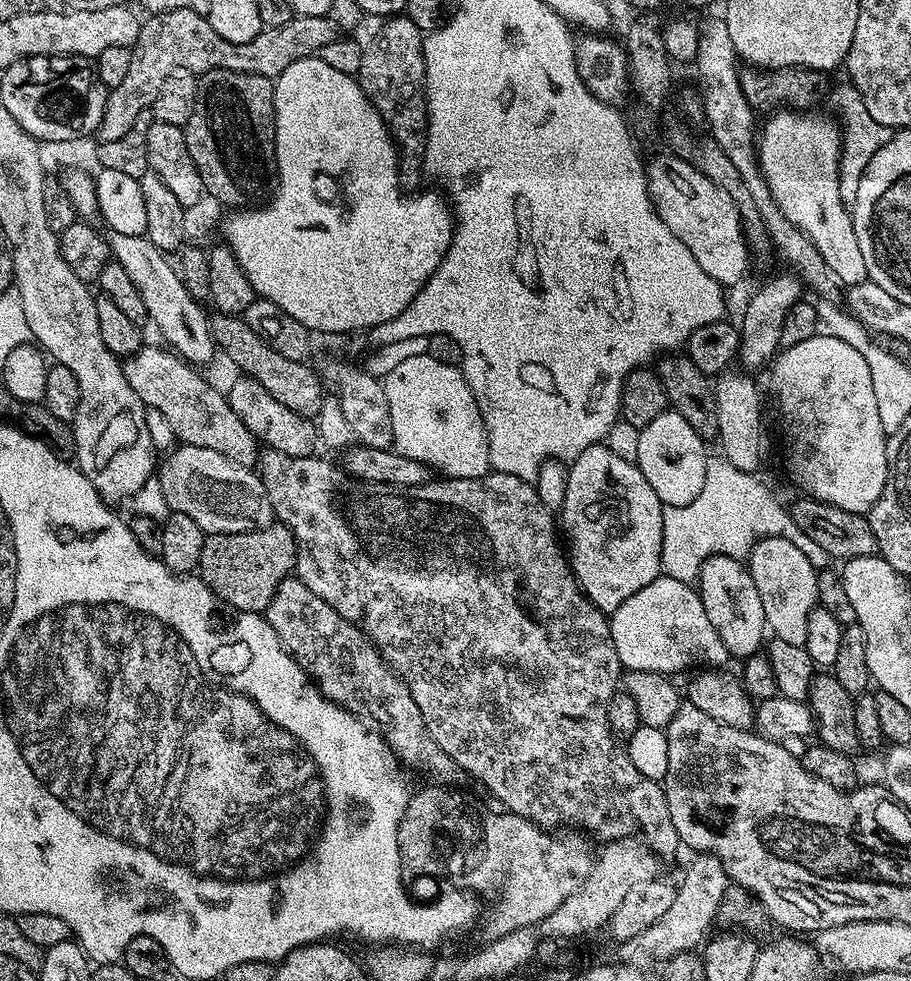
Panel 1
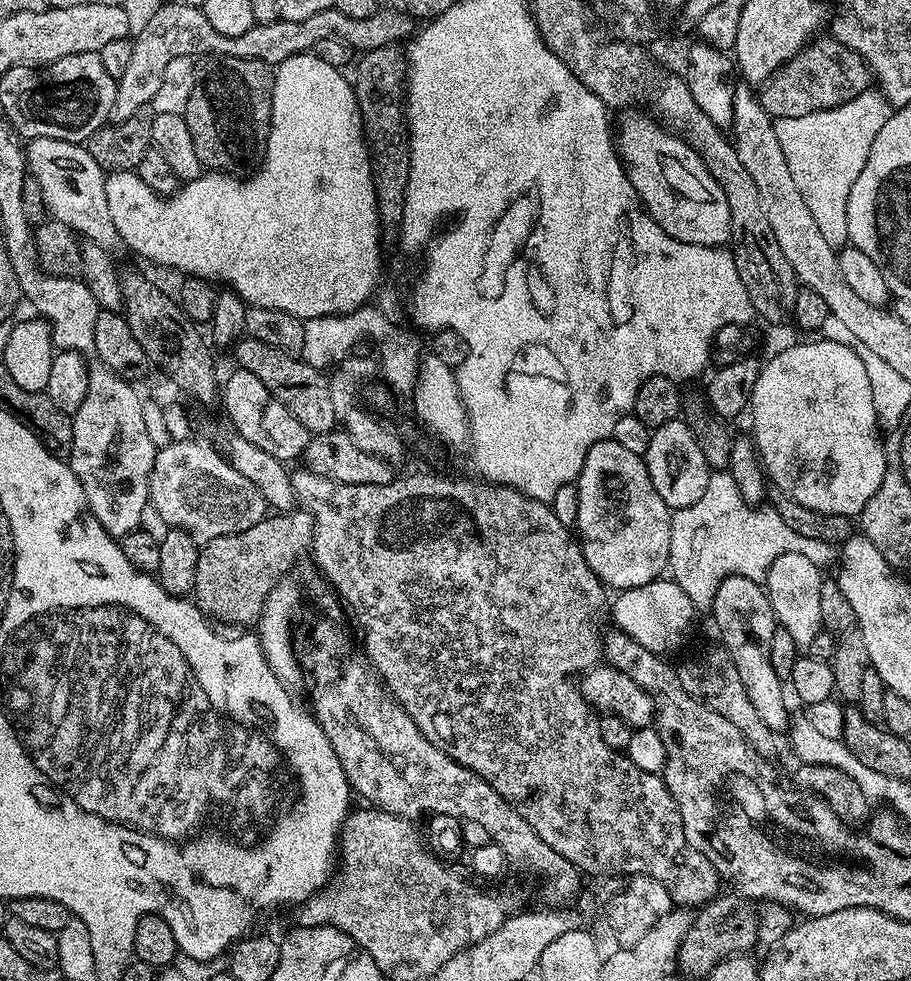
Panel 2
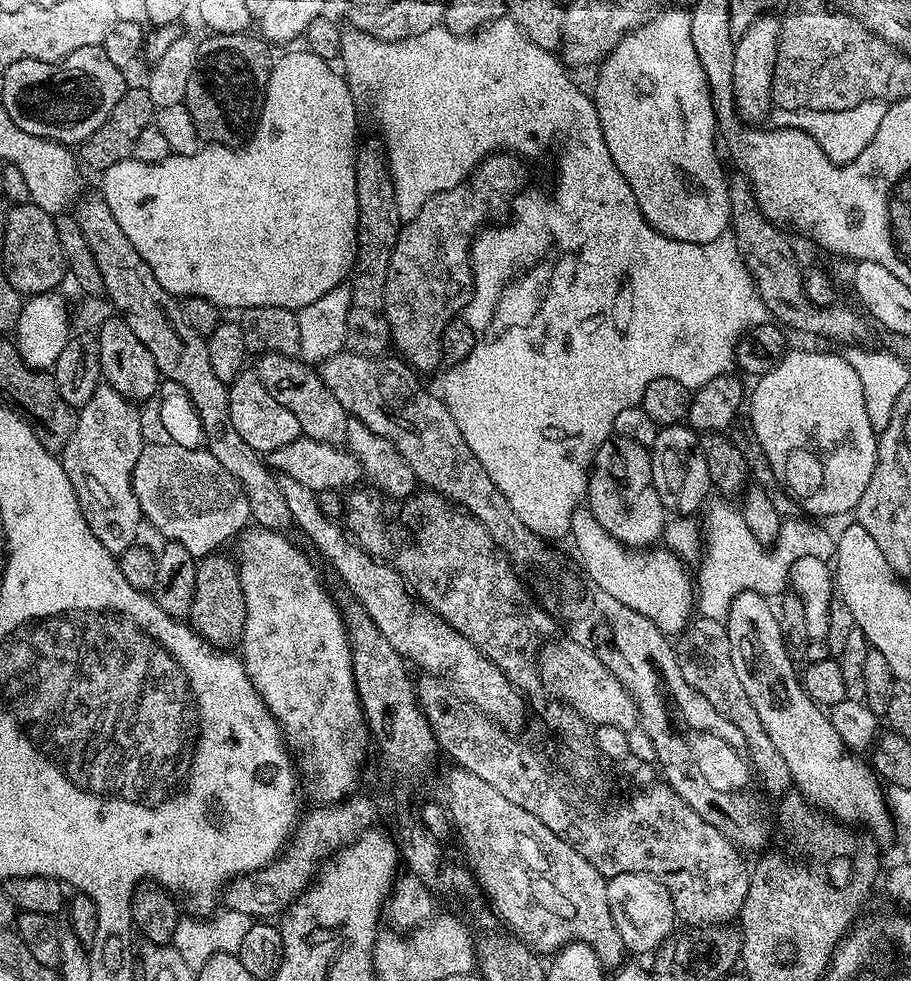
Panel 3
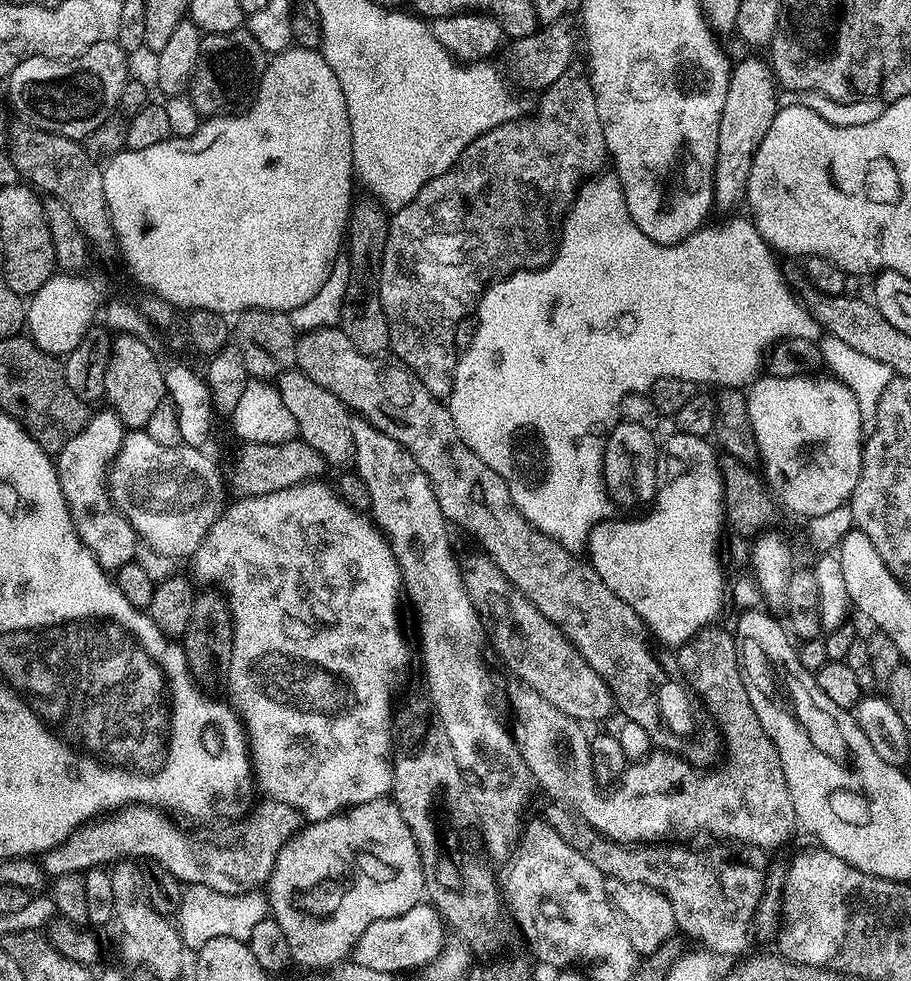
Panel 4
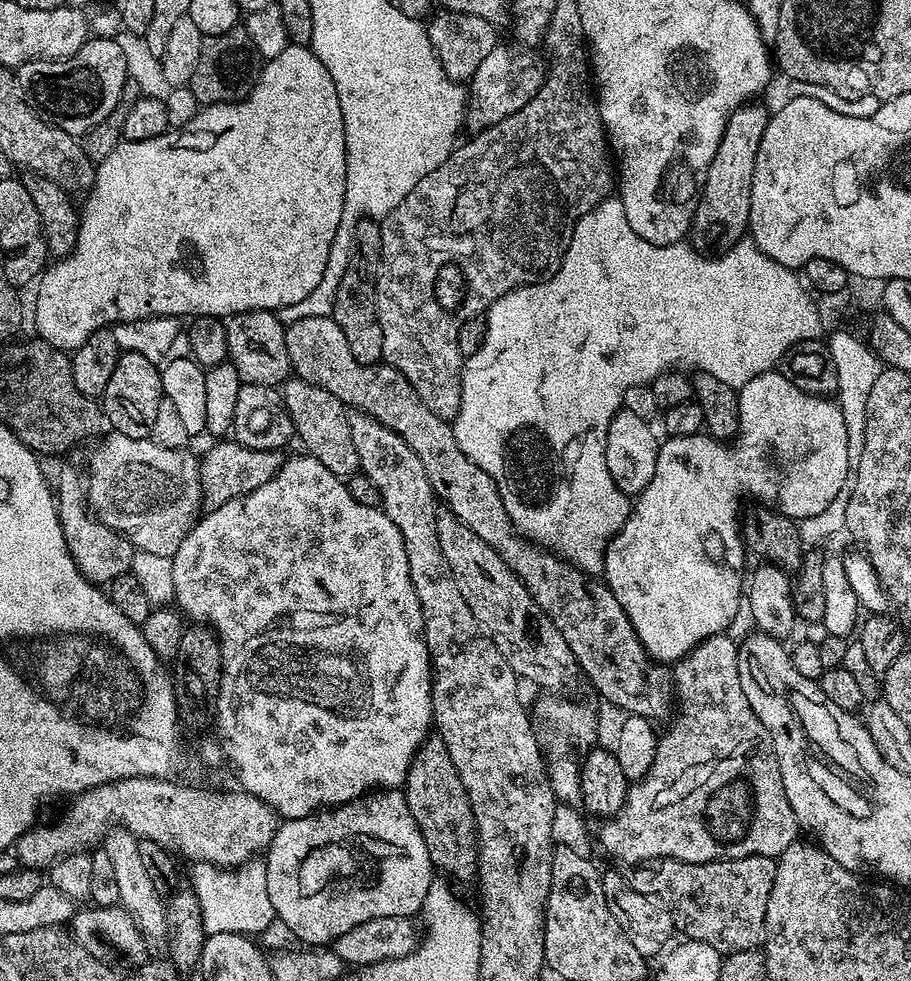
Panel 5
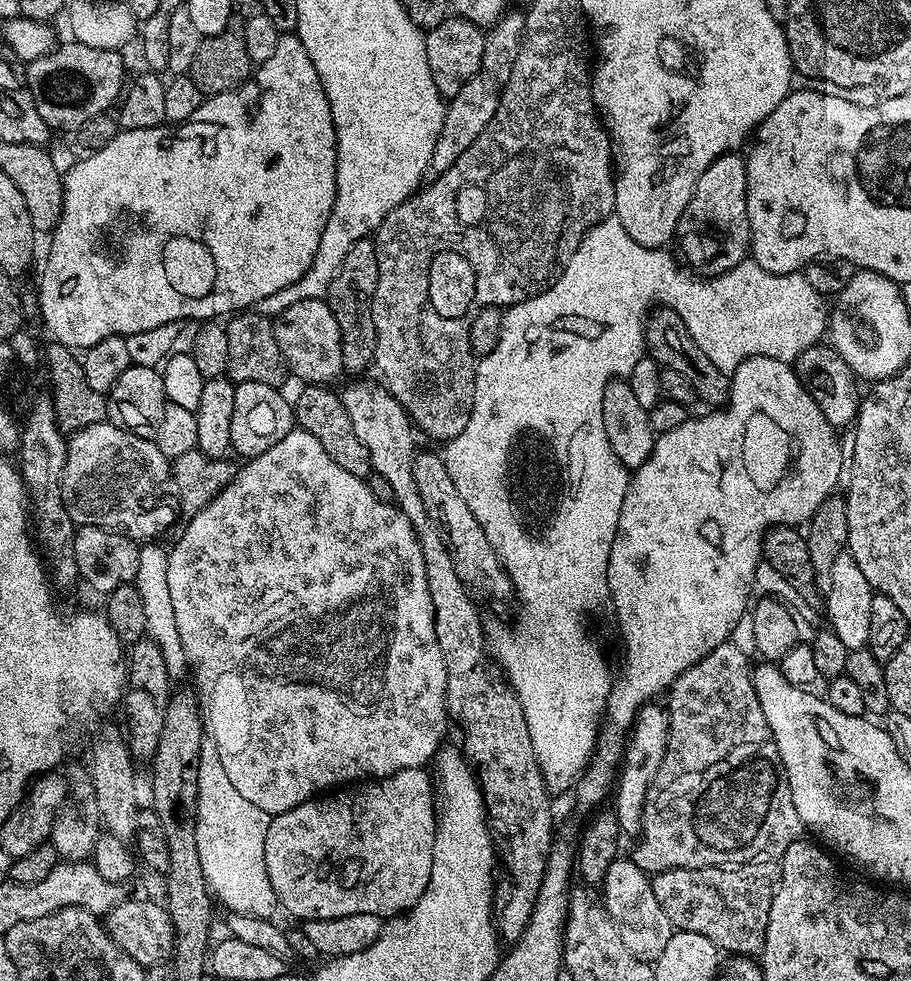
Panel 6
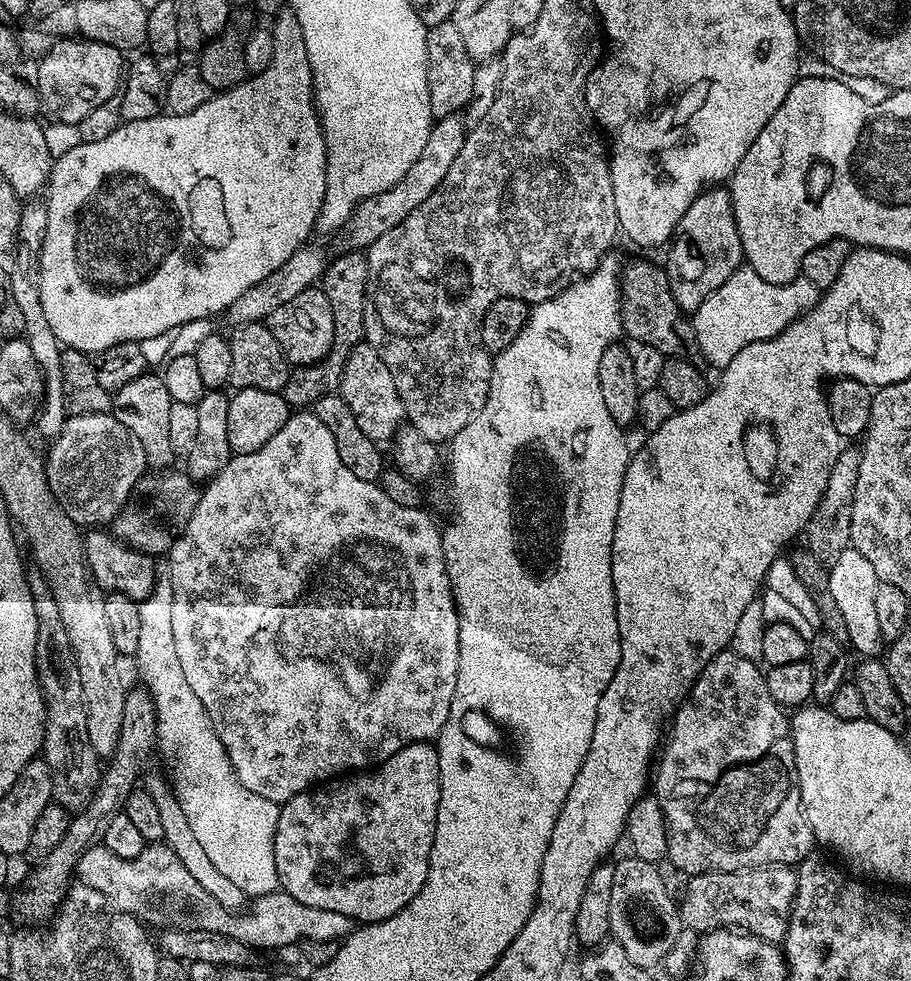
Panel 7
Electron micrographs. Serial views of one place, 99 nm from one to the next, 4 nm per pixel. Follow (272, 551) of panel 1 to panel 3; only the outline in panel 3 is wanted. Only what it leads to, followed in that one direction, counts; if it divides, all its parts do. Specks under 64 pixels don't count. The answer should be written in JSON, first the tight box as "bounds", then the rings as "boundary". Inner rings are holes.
{"bounds":[187,552,246,650],"boundary":[[[215,552],[203,557],[195,572],[194,602],[187,619],[190,627],[198,632],[213,648],[232,650],[244,637],[246,626],[246,598],[242,594],[240,571],[237,561],[224,552]]]}

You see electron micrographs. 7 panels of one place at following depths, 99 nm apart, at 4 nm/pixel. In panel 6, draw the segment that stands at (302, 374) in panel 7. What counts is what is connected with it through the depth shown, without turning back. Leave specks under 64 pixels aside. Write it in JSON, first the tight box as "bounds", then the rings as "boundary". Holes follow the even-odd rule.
{"bounds":[326,239,378,374],"boundary":[[[371,239],[359,240],[356,244],[351,245],[348,249],[348,256],[344,260],[339,261],[338,267],[340,268],[336,272],[336,277],[331,277],[328,280],[328,294],[326,297],[326,303],[330,306],[330,310],[334,314],[334,318],[338,322],[340,327],[340,341],[342,342],[342,362],[344,363],[344,372],[350,374],[350,372],[360,372],[356,374],[364,374],[367,368],[375,361],[376,358],[376,331],[374,330],[374,314],[372,313],[372,299],[374,298],[374,290],[378,286],[378,258],[376,257],[376,245]]]}

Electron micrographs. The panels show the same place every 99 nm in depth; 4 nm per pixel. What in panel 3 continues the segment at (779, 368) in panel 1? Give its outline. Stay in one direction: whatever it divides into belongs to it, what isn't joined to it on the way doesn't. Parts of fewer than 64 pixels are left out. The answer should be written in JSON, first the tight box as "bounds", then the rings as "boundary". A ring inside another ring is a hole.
{"bounds":[750,350,878,516],"boundary":[[[788,350],[773,363],[771,370],[765,376],[759,377],[755,381],[755,384],[756,389],[753,392],[751,389],[750,392],[750,408],[752,404],[750,423],[752,429],[758,434],[758,442],[762,442],[762,450],[766,450],[766,458],[770,462],[770,466],[779,475],[780,483],[786,486],[787,496],[799,502],[805,513],[813,512],[816,516],[844,516],[847,512],[848,515],[855,513],[863,491],[870,484],[870,474],[874,474],[878,433],[872,429],[867,417],[866,404],[863,402],[862,384],[860,384],[852,366],[847,363],[843,355],[835,356],[832,352],[792,352],[792,350]]]}

